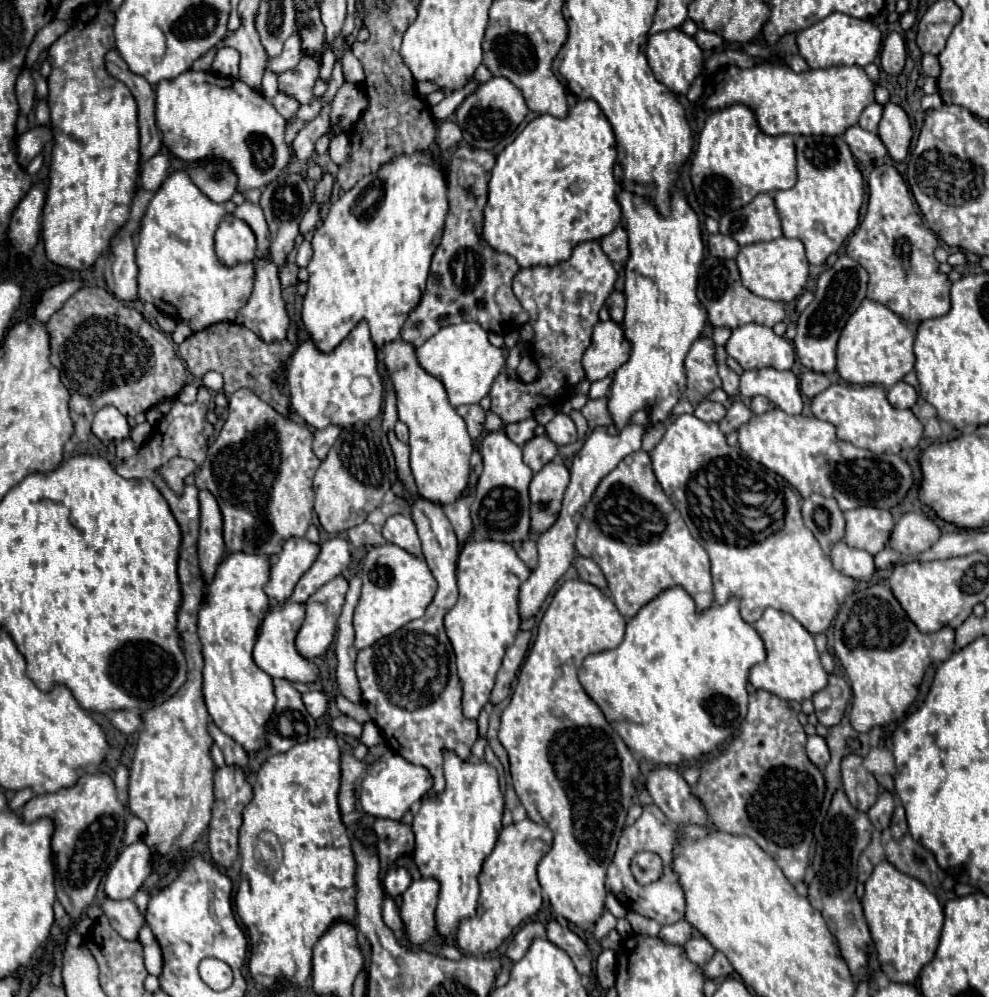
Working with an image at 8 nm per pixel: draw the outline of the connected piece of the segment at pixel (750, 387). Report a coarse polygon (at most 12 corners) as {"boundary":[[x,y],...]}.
{"boundary":[[742,372],[738,396],[766,396],[788,414],[802,412],[794,372]]}

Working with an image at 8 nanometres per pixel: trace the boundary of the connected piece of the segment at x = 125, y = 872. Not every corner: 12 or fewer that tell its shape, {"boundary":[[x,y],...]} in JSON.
{"boundary":[[144,842],[126,846],[106,876],[110,900],[132,898],[152,870]]}

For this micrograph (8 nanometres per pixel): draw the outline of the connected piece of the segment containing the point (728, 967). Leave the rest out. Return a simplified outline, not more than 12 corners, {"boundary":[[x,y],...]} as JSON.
{"boundary":[[722,952],[702,966],[702,974],[712,980],[732,976],[734,968]]}

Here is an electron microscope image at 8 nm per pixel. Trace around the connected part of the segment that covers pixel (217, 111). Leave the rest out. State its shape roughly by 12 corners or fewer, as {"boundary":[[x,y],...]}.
{"boundary":[[186,70],[156,86],[164,146],[226,160],[238,192],[290,160],[286,120],[250,86]]}

